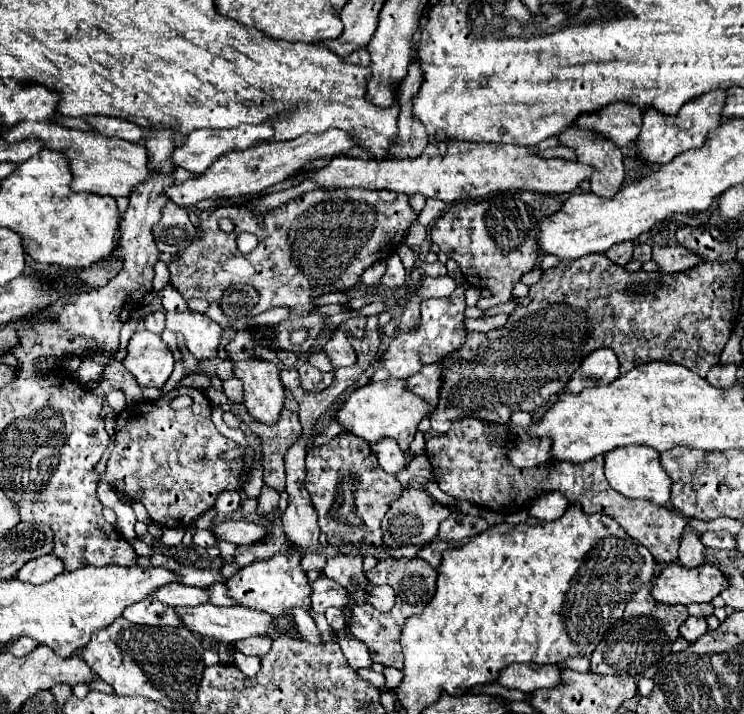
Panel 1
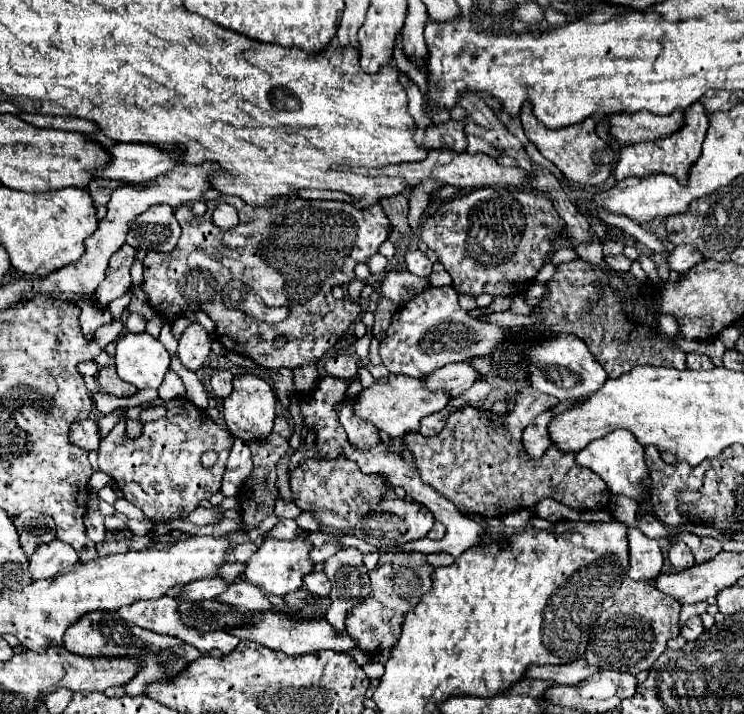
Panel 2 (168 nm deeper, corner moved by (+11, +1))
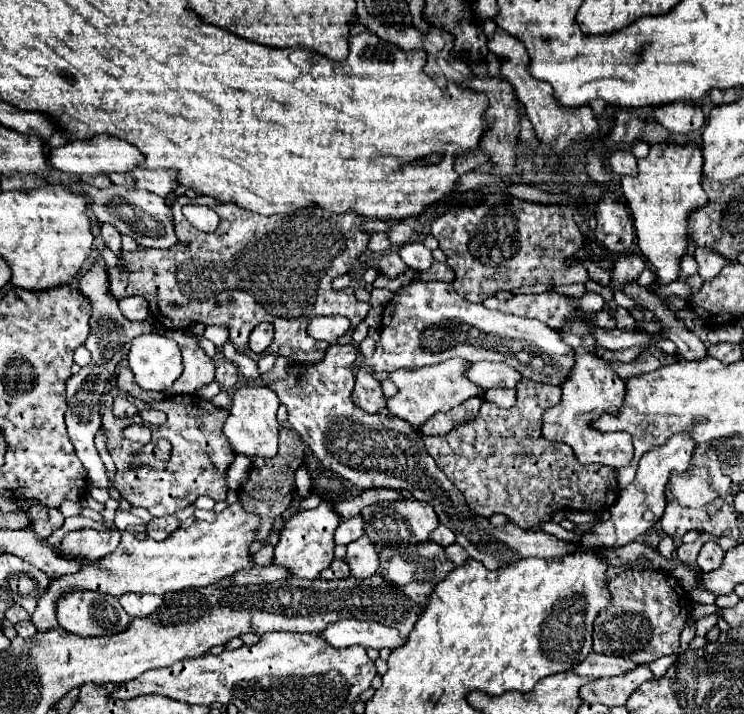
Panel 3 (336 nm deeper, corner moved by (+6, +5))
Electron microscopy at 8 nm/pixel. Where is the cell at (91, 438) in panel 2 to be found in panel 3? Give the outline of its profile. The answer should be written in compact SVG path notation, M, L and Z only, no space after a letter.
M94 263L90 271L82 277L80 281L80 291L84 297L92 301L92 333L86 339L86 349L92 353L92 363L82 367L80 373L70 377L70 383L66 383L66 399L68 399L68 411L66 411L66 427L68 427L68 437L82 461L82 465L88 471L88 481L96 487L110 487L110 481L106 477L106 467L94 447L94 435L100 429L100 397L106 391L106 383L110 375L114 375L114 369L126 359L126 353L130 349L130 341L134 335L142 333L162 333L162 325L156 321L150 325L148 321L142 323L132 323L126 317L122 317L118 309L116 297L110 295L108 291L108 275L100 263Z

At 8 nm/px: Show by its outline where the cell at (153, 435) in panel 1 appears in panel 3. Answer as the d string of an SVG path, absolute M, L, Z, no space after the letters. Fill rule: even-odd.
M112 393L108 395L106 409L102 415L102 429L108 431L108 451L116 465L114 487L122 497L130 501L132 507L144 507L154 517L172 515L188 505L192 505L200 495L208 495L214 501L224 501L228 487L224 483L224 471L234 461L234 451L222 431L228 417L226 409L216 407L210 401L204 401L196 395L174 395L160 401L160 409L168 415L164 425L154 425L152 441L146 445L128 441L122 437L122 429L138 423L136 417L118 419L112 415ZM158 439L168 439L174 445L174 451L168 461L158 461L154 447Z

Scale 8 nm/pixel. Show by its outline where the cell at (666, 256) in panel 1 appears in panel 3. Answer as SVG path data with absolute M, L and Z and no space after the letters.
M696 247L696 249L694 249L694 259L696 259L696 263L698 263L698 275L700 275L704 281L714 279L714 277L720 273L720 269L728 263L722 255L714 253L714 251L708 249L708 247Z

